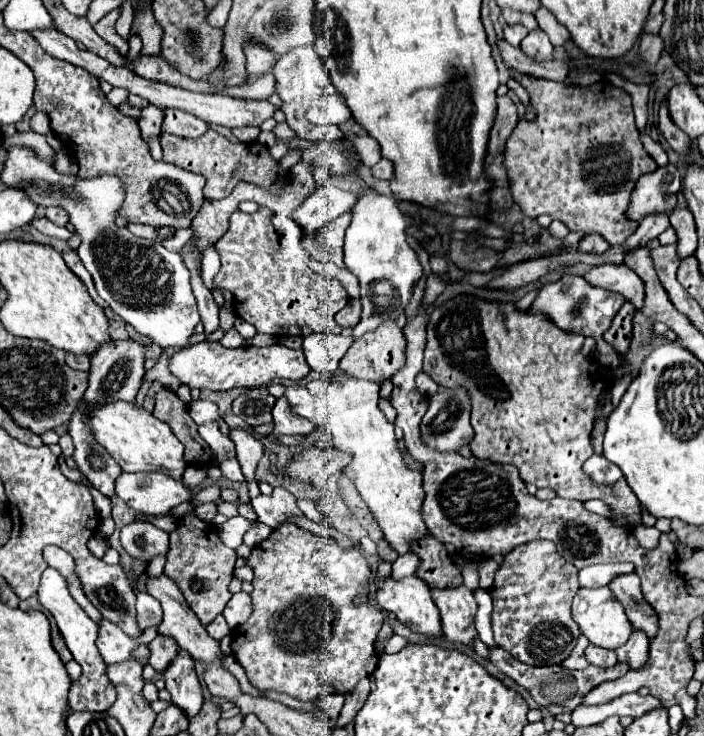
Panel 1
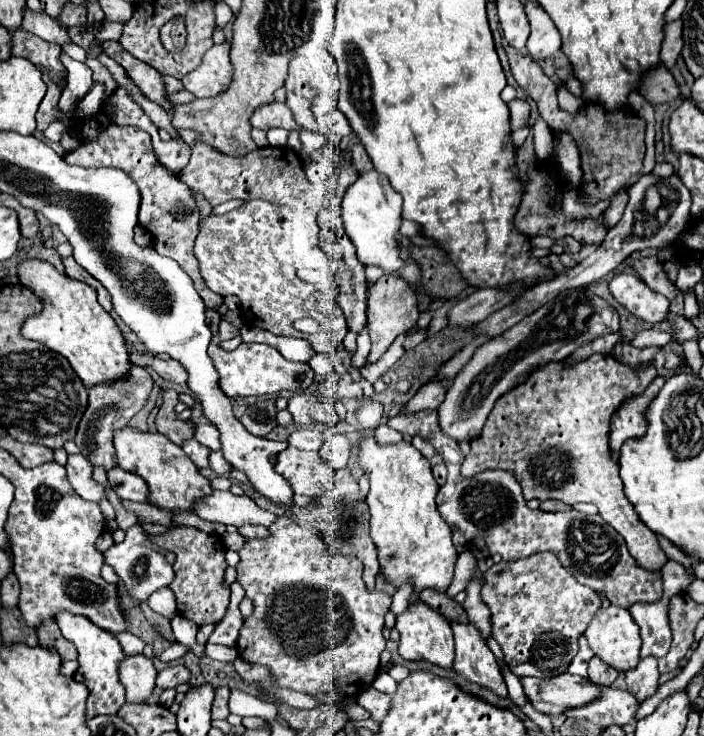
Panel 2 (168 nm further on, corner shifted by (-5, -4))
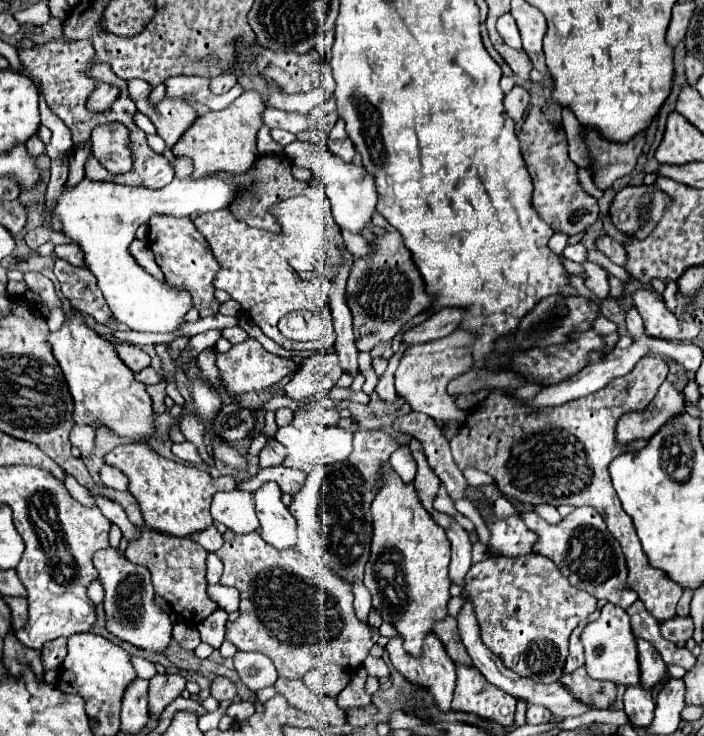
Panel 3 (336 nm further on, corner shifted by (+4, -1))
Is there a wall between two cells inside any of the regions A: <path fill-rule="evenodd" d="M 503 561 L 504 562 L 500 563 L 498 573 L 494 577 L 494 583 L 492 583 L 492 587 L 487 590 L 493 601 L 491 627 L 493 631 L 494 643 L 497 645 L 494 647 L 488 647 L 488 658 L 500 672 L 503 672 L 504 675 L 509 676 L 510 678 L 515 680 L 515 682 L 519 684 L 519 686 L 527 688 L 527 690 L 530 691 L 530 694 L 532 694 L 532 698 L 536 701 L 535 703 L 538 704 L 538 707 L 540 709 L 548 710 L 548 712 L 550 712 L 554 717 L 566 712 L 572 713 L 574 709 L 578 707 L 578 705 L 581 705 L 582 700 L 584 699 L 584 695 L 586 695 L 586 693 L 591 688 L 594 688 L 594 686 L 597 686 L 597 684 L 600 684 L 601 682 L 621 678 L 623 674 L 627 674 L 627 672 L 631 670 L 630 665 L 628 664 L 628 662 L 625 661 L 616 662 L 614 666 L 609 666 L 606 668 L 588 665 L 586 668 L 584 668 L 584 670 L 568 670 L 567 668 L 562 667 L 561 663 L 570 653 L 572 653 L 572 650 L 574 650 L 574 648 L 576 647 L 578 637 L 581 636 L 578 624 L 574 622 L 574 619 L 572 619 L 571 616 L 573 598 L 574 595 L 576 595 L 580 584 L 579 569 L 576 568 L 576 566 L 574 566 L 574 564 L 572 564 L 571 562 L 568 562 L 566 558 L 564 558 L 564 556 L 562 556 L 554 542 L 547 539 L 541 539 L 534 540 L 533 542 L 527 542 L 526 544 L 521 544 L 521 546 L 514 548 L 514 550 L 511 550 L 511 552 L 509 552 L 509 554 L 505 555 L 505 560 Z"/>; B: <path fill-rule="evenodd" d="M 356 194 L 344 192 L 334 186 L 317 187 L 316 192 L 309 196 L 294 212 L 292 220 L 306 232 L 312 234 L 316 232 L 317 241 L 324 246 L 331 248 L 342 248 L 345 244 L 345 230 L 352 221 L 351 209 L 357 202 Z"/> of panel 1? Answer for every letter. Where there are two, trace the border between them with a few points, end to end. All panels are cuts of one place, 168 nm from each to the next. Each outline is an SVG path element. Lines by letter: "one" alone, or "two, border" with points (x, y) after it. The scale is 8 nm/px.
A: two, border (497, 646), (501, 645), (517, 659), (530, 665), (560, 665)
B: two, border (350, 209), (348, 208), (340, 213), (316, 232)

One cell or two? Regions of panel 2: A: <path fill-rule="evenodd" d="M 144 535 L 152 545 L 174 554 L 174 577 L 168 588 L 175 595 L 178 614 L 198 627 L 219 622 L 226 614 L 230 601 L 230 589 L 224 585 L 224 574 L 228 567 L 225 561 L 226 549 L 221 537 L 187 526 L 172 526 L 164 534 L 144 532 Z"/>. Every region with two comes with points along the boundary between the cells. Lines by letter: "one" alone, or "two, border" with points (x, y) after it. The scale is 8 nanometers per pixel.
A: one

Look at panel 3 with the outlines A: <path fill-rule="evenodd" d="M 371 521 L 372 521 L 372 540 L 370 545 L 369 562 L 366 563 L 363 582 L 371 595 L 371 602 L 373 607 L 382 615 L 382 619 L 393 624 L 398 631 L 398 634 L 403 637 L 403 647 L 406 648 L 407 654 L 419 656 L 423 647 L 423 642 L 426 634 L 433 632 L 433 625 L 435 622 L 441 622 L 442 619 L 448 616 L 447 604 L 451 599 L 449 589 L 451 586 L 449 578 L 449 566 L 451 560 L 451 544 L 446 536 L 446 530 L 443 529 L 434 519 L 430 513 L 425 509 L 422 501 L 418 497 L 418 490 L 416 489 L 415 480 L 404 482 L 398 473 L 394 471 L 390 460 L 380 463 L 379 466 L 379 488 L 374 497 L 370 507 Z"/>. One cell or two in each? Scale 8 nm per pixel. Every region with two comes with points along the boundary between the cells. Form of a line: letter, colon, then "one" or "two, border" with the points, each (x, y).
A: one

